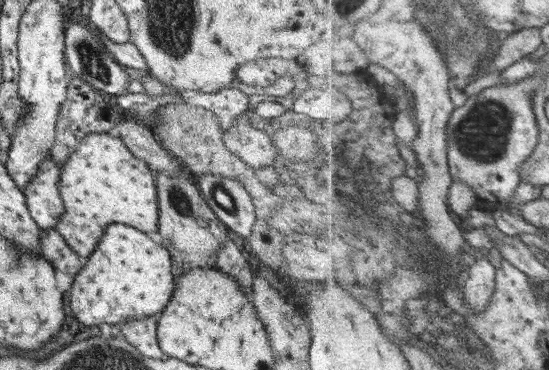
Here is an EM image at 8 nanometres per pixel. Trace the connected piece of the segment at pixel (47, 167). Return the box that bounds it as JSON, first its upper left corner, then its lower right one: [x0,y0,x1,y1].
[24,152,63,229]

